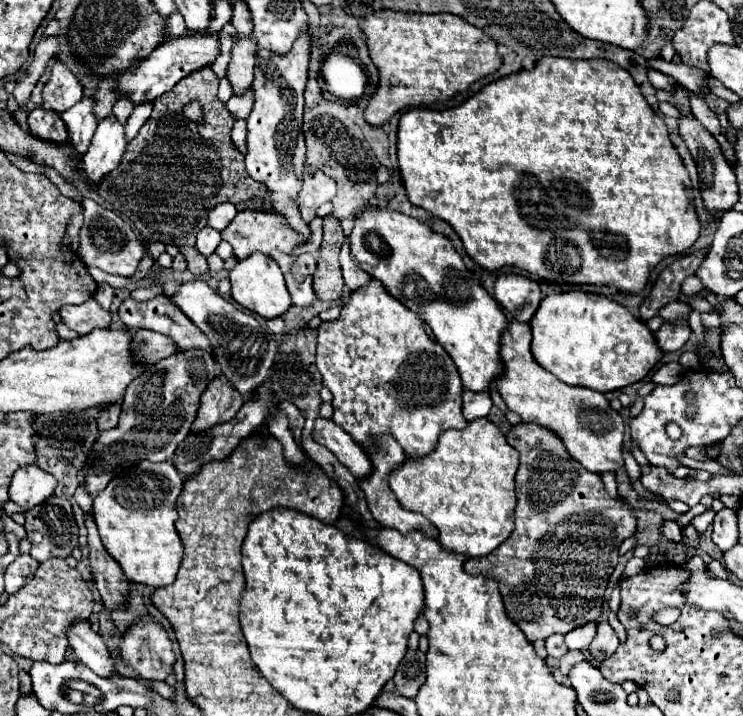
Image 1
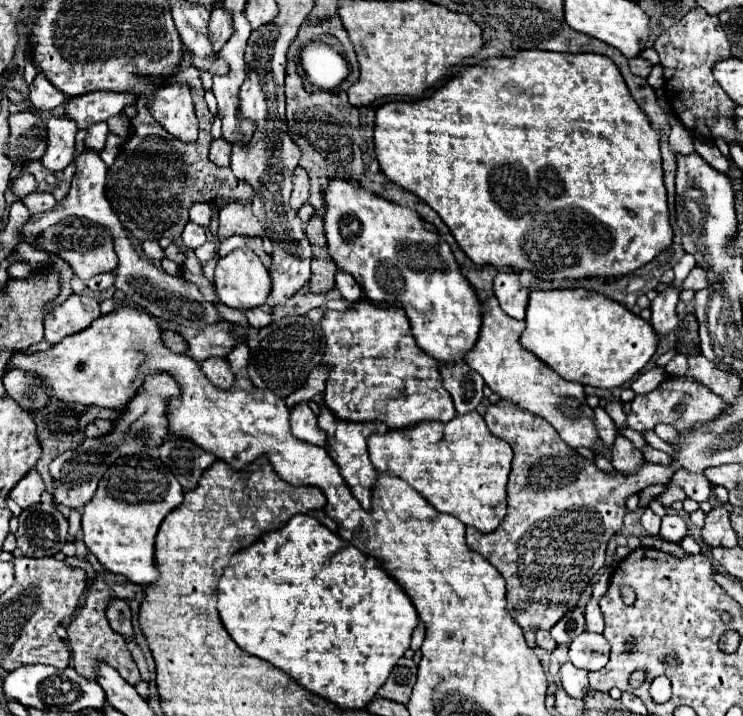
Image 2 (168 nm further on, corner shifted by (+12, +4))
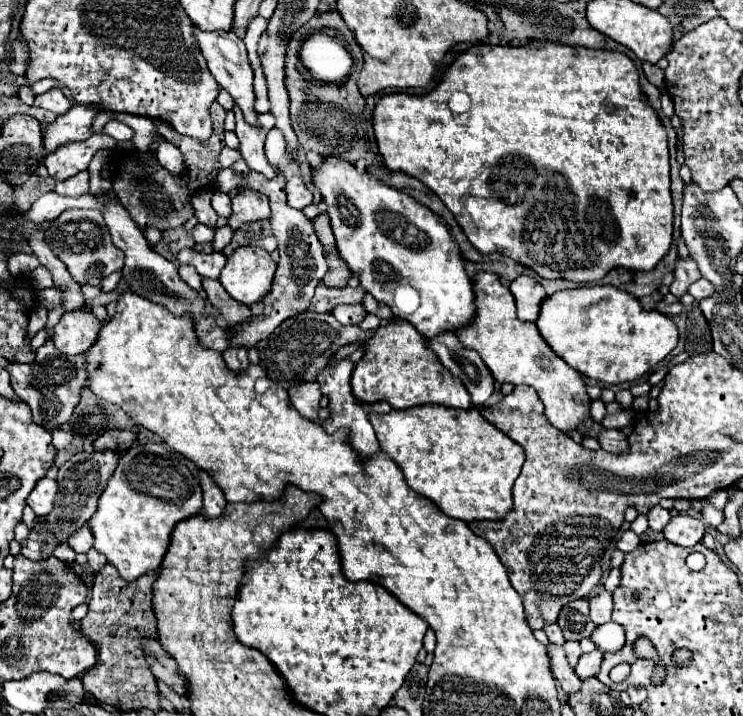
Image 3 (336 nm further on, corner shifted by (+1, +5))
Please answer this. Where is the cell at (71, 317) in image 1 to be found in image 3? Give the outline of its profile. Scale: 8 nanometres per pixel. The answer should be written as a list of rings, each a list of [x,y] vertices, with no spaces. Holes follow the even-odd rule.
[[[83,306],[61,316],[59,324],[55,326],[53,342],[67,356],[83,354],[95,342],[101,326],[103,322],[91,312],[91,308]]]

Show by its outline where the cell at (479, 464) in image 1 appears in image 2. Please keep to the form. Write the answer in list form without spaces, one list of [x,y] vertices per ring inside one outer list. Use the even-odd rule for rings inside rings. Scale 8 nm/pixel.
[[[476,411],[456,415],[448,423],[422,421],[368,437],[370,461],[378,473],[390,473],[414,487],[434,509],[450,513],[464,525],[490,533],[506,515],[506,481],[512,447],[494,437]]]

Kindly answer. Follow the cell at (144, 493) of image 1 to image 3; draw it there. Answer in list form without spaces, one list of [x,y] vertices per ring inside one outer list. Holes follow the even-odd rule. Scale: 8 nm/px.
[[[135,442],[121,456],[107,488],[99,496],[99,508],[89,520],[89,528],[95,536],[95,550],[105,554],[123,580],[133,582],[157,570],[175,524],[201,512],[201,486],[193,470],[195,466],[189,458],[157,442]]]

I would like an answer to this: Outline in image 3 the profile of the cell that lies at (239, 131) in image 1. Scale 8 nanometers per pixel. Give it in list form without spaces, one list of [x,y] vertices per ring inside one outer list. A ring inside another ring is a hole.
[[[223,148],[221,150],[221,154],[219,154],[219,164],[223,166],[223,168],[229,168],[229,166],[233,166],[237,160],[241,158],[241,152],[239,150],[233,150],[233,148]]]

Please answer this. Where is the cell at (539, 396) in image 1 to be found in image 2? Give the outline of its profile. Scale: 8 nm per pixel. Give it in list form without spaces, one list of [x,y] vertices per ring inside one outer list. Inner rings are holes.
[[[486,297],[482,301],[482,327],[478,341],[474,347],[464,355],[464,361],[478,371],[486,385],[498,393],[500,397],[508,397],[516,401],[522,409],[540,415],[546,419],[562,437],[562,441],[572,447],[592,447],[596,443],[596,429],[594,429],[594,417],[592,409],[588,407],[584,399],[584,387],[574,381],[562,379],[556,371],[552,371],[546,363],[534,357],[534,353],[528,353],[520,345],[520,331],[524,329],[524,321],[516,321],[508,317],[496,297]]]

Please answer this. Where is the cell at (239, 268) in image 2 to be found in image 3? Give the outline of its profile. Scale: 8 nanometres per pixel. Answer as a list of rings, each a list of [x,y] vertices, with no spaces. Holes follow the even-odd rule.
[[[241,246],[229,258],[219,276],[223,288],[231,298],[245,306],[261,302],[271,290],[277,264],[267,250],[255,246]]]

